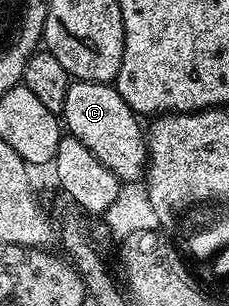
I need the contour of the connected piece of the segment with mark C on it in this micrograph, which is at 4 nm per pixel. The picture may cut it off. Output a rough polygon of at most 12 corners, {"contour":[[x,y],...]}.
{"contour":[[72,80],[61,121],[120,182],[147,167],[145,129],[114,84]]}

